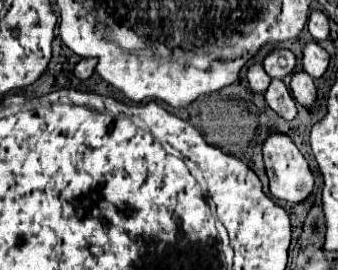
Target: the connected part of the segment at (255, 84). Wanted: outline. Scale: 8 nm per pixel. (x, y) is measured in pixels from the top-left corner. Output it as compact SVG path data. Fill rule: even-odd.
M252 64L246 72L246 78L248 78L248 84L252 88L252 92L266 92L268 84L270 84L270 76L266 74L266 70L262 70L262 64Z

